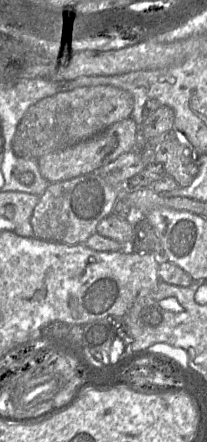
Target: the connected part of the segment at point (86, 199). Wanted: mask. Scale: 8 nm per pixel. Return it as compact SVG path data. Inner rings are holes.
M96 173L77 176L67 181L50 183L39 196L31 215L34 237L48 242L67 245L85 244L96 232L96 225L111 215L118 200L118 190L106 183Z

